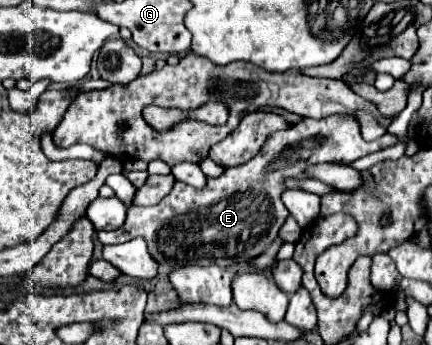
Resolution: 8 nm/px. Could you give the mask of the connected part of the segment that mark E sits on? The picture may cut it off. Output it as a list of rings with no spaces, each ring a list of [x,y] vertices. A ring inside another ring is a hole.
[[[331,115],[327,119],[309,119],[305,117],[297,125],[293,125],[287,131],[277,131],[277,135],[271,135],[259,155],[255,155],[251,161],[239,165],[239,167],[227,167],[223,175],[219,177],[207,177],[205,187],[195,189],[191,185],[185,185],[181,181],[175,181],[173,191],[157,205],[153,207],[129,207],[127,209],[127,219],[123,227],[115,231],[99,231],[97,237],[103,245],[111,243],[125,243],[131,241],[133,237],[143,237],[149,245],[149,253],[159,265],[169,265],[169,267],[185,267],[185,265],[217,265],[217,267],[233,267],[243,261],[251,261],[259,257],[277,237],[279,229],[283,227],[285,219],[289,217],[287,207],[281,203],[281,193],[285,191],[283,181],[287,177],[293,179],[311,179],[305,171],[309,165],[317,163],[337,163],[337,165],[349,165],[373,151],[385,149],[393,145],[397,139],[389,133],[385,133],[377,141],[365,141],[361,137],[361,129],[357,119],[351,119],[351,115]]]

